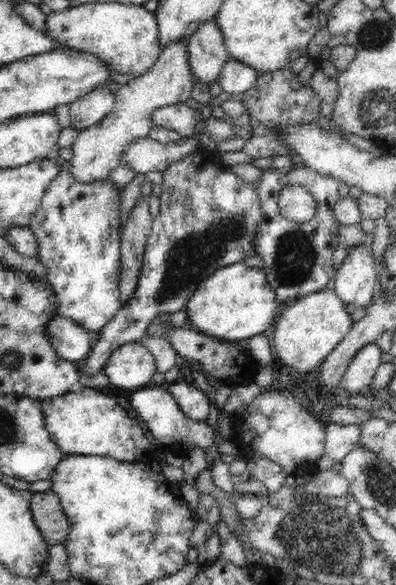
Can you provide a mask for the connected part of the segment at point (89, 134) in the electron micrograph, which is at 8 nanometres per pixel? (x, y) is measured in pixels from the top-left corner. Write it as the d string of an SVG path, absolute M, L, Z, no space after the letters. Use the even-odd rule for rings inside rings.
M188 39L173 41L163 47L155 63L143 75L133 77L123 85L115 86L115 105L101 120L78 134L73 143L71 157L71 174L81 183L91 183L107 178L121 163L126 150L132 142L147 138L154 127L151 113L155 109L185 102L191 97L194 77L188 60Z

